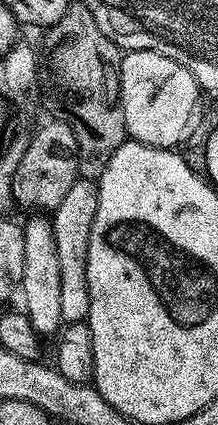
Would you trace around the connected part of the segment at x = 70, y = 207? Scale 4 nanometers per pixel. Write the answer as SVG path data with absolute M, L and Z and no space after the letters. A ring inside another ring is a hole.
M79 177L66 192L62 204L51 211L50 221L54 244L58 246L58 261L62 272L62 316L64 322L82 322L90 312L90 288L86 284L86 252L90 248L90 228L94 228L94 212L98 212L99 185L93 179Z

